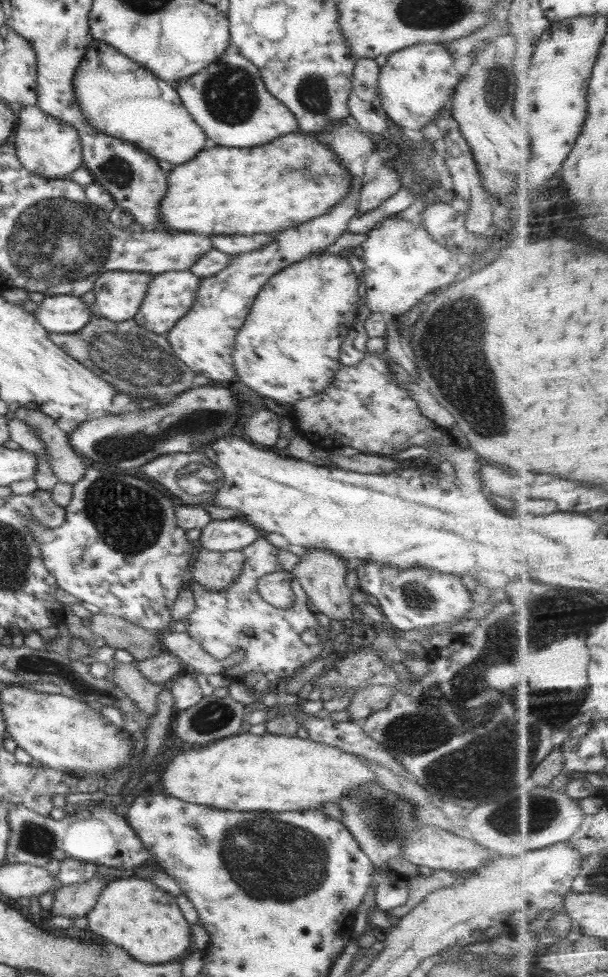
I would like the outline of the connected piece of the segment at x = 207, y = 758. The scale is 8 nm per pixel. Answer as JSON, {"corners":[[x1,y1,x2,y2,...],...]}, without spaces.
{"corners":[[244,730,238,735,171,757,161,781,166,794,190,804,218,810,268,810,280,813,291,810,323,811,324,807,320,804,338,802,340,797,358,791,364,783,377,779,360,757,340,748,314,742,310,738,269,731,256,735]]}

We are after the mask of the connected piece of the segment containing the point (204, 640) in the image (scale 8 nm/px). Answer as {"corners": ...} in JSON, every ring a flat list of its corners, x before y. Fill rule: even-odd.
{"corners":[[266,536,258,538,254,544,246,546,241,551,244,554,242,573,226,587,226,589,206,589,198,581,188,579,196,606,186,617,187,633,192,635,212,657,222,660,244,652,244,659,226,670,225,677,232,681,243,680,248,672,273,672,279,681,286,676,293,677,304,667,307,667,327,646,332,634,318,623,315,613,308,608,308,597,296,579,291,579,294,601,288,608,276,608,268,604,257,589,259,577,272,572,287,572,294,569,300,561,300,556,276,548,268,542],[306,630,316,630,320,643,308,645,302,641,300,634]]}

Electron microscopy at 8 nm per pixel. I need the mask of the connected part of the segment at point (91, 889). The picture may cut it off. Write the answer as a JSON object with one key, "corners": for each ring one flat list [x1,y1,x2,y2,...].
{"corners":[[96,876,88,881,61,886,53,894,52,908,48,914,72,919,86,917,109,882,112,881]]}

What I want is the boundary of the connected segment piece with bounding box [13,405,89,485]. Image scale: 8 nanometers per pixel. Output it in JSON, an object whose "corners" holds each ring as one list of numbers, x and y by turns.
{"corners":[[26,405,13,409,14,419,24,421,38,432,45,442,52,471,62,483,74,485,81,480,89,463,69,444,69,436,59,430,50,417,39,410,29,410]]}

